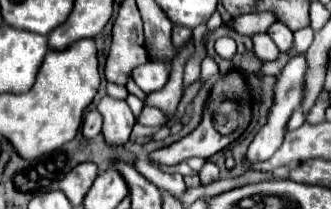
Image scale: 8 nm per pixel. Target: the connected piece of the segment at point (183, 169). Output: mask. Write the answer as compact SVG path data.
M152 162L156 168L160 168L162 172L178 172L178 174L182 175L196 175L198 172L192 172L190 170L190 166L186 164L186 162L180 162L180 164L176 164L176 166L164 166L164 164L156 164L156 162Z

